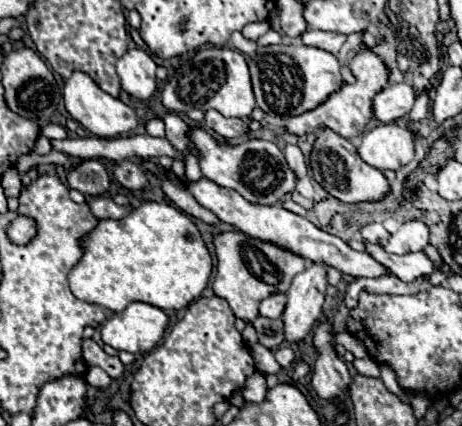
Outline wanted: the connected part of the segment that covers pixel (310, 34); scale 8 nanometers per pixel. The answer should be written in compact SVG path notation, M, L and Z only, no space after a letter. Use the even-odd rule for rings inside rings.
M307 30L305 34L301 34L299 38L305 46L315 46L321 50L327 50L331 54L337 54L341 50L341 46L345 44L347 36L345 34L337 34L337 32L323 32L323 30Z

